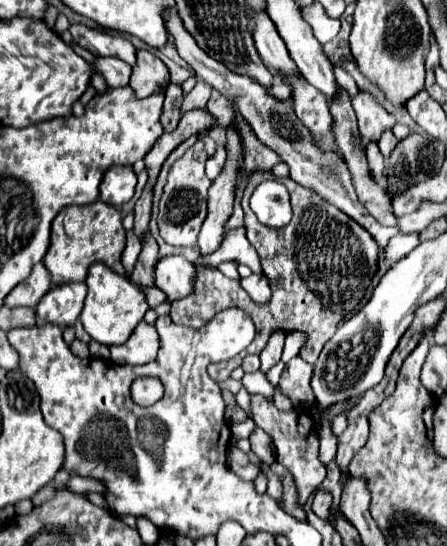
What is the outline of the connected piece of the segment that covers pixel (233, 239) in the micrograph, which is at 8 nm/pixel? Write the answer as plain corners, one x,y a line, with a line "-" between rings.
243,228
229,232
227,238
225,238
225,242
221,244
221,248
219,248
215,254
211,254
211,256
199,256
199,260
195,260
195,264
197,264
197,266
217,268
217,266
219,266
221,262
225,262
225,260
237,260
239,264
247,264
253,272
261,272
257,252
255,252
255,248
249,244

